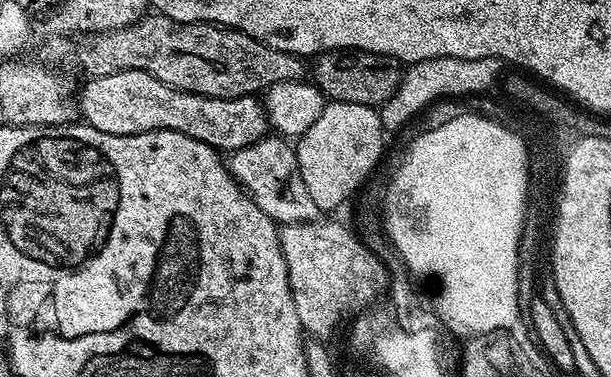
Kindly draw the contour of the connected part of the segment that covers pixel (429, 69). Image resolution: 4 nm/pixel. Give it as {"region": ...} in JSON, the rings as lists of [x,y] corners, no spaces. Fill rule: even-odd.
{"region":[[[439,57],[419,61],[404,68],[401,84],[395,94],[386,103],[381,104],[381,126],[386,132],[393,133],[404,125],[408,119],[416,120],[425,108],[437,99],[454,97],[471,97],[475,90],[488,87],[494,76],[503,72],[502,60],[495,57],[479,57],[478,59],[460,59],[459,57]]]}

